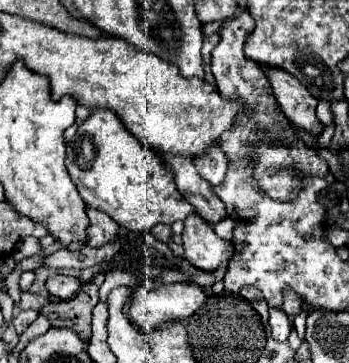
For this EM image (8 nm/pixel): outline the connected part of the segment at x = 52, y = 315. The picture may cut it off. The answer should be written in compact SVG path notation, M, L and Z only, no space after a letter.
M85 282L71 300L49 300L41 308L41 314L51 326L71 328L85 342L91 338L91 310L99 302L99 286Z

